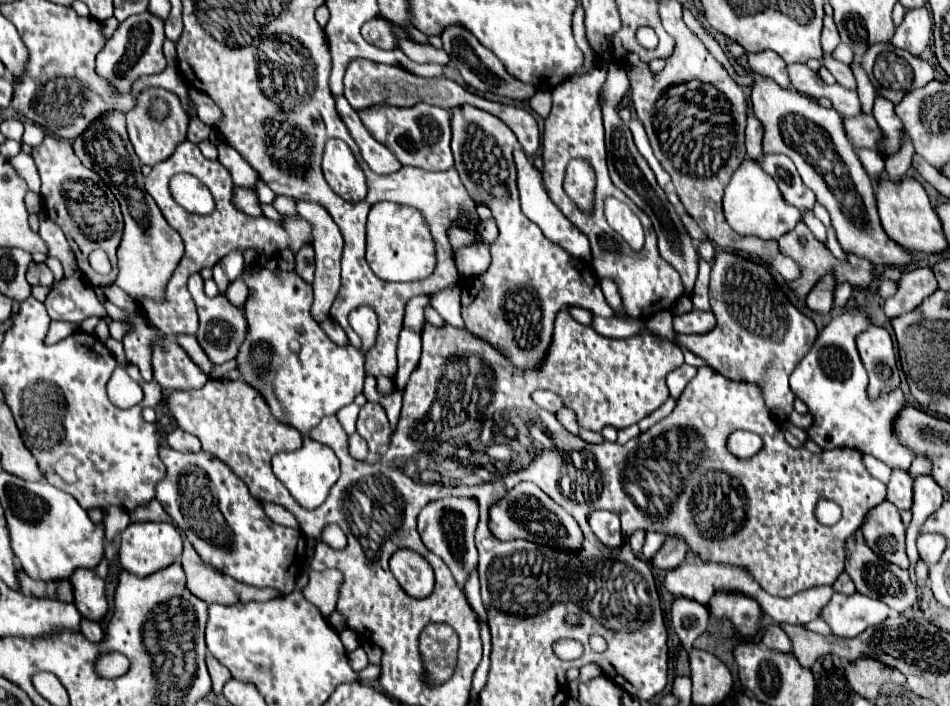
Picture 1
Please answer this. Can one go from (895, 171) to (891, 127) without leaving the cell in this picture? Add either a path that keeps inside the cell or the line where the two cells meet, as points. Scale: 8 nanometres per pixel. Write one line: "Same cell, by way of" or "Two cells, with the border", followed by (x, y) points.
Two cells, with the border (885, 158), (893, 156), (893, 154), (896, 154), (901, 149), (901, 132), (903, 130)

